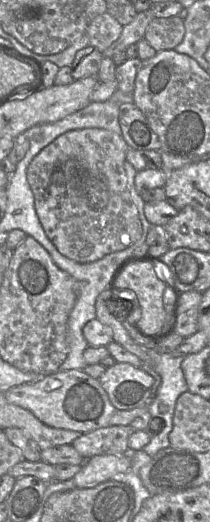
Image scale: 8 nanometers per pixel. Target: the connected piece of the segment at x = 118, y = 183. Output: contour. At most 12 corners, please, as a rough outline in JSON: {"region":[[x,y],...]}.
{"region":[[72,130],[27,180],[47,237],[91,263],[142,236],[110,130]]}

